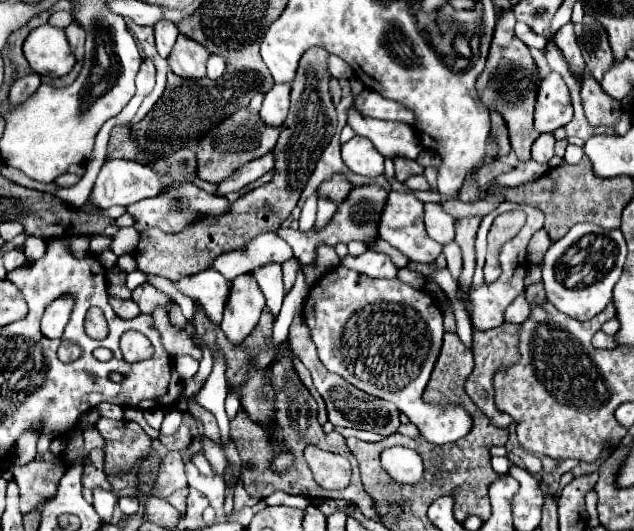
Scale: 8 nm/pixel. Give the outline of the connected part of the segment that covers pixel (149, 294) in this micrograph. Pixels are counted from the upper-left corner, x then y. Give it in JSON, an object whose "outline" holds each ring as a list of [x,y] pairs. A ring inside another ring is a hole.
{"outline":[[[149,283],[133,289],[133,297],[131,299],[139,305],[141,313],[147,313],[147,315],[151,315],[157,307],[163,307],[165,311],[169,311],[171,305],[173,305],[173,299],[169,295],[161,293],[159,289],[155,289]]]}

